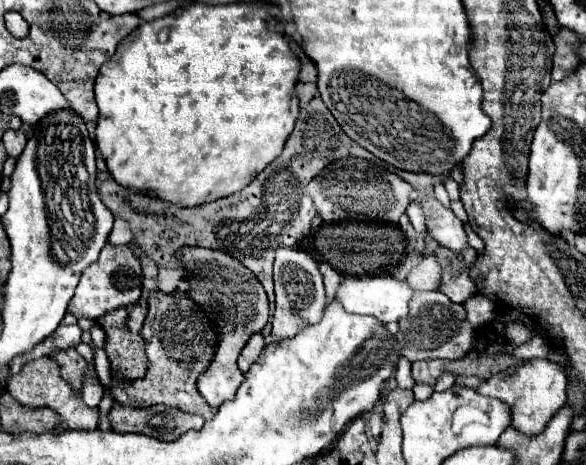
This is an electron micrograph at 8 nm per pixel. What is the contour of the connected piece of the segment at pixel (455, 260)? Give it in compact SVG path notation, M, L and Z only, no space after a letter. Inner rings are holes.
M438 246L434 250L436 262L442 268L440 276L440 292L444 292L452 302L464 302L474 296L476 286L470 282L470 266L476 260L476 250L466 248L464 252L454 252L450 248Z

